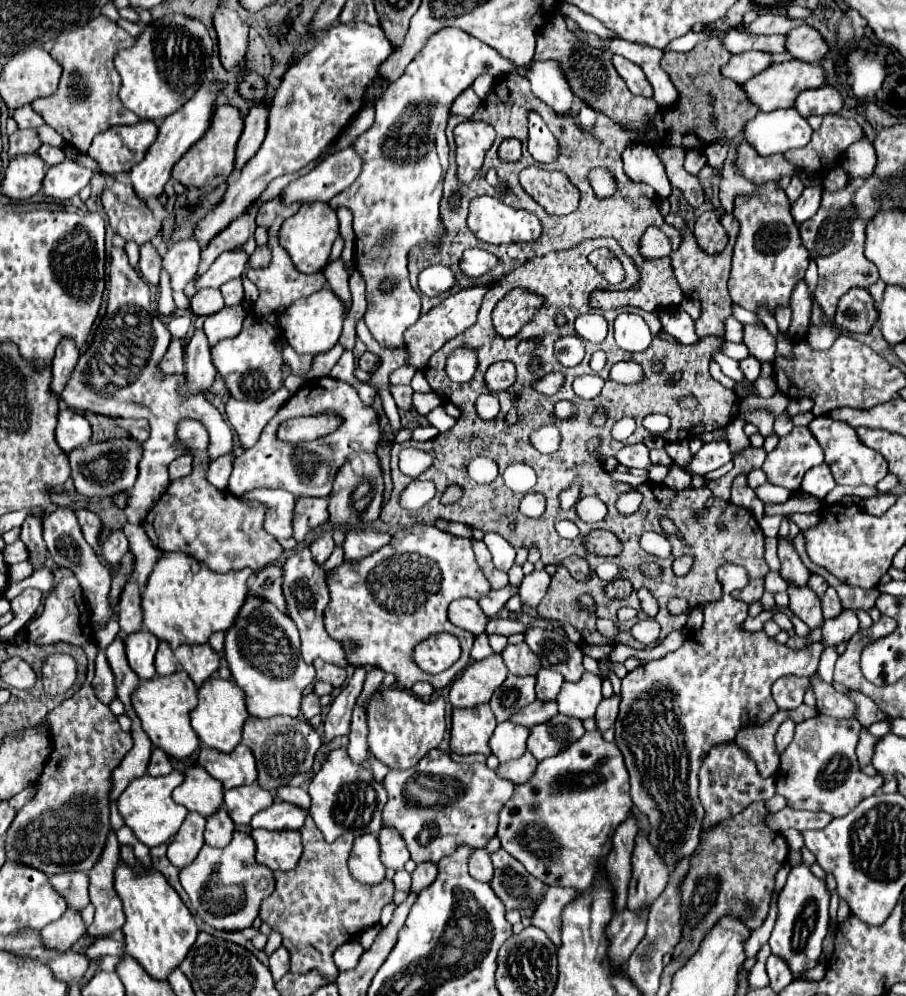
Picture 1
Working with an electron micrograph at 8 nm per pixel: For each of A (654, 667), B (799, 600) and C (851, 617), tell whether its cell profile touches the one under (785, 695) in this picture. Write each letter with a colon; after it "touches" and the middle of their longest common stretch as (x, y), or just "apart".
A: touches (791, 675)
B: apart
C: apart

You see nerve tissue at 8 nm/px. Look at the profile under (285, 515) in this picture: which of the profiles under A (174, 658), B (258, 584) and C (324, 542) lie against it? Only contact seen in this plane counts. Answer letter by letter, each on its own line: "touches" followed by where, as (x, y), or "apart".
A: apart
B: apart
C: apart

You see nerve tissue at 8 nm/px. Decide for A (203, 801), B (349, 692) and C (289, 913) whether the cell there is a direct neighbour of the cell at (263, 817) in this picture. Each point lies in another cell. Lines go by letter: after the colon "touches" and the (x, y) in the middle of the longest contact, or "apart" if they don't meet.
A: apart
B: apart
C: touches (304, 823)

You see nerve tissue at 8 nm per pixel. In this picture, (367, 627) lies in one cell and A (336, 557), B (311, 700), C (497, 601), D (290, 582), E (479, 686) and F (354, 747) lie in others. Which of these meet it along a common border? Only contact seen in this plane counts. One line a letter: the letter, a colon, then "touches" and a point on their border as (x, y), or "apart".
A: touches (335, 566)
B: apart
C: touches (485, 594)
D: touches (323, 621)
E: touches (461, 672)
F: apart

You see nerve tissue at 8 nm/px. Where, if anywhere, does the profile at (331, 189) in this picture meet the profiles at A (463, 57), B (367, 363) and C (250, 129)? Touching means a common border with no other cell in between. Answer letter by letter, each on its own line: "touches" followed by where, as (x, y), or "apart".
A: touches (358, 175)
B: apart
C: apart

